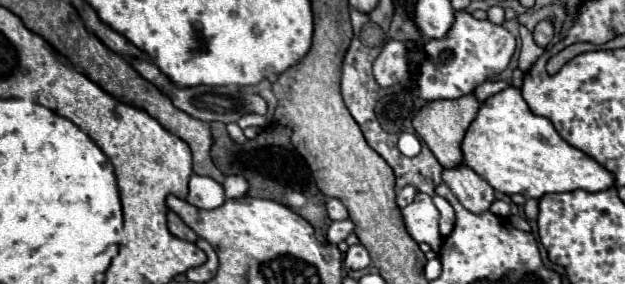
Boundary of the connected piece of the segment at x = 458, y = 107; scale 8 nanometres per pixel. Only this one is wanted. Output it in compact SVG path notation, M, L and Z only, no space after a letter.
M464 94L464 98L456 98L456 100L440 100L440 102L428 102L424 104L414 120L412 126L416 130L416 134L428 144L428 148L434 152L434 156L438 158L438 162L444 168L454 168L462 162L462 152L460 152L460 142L466 134L466 128L470 126L470 122L476 118L480 108L480 100L472 94Z

